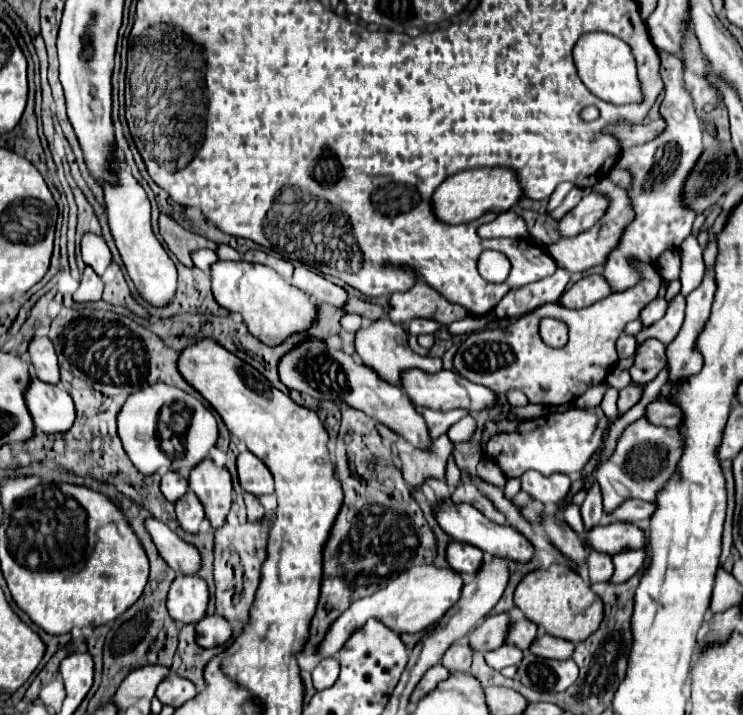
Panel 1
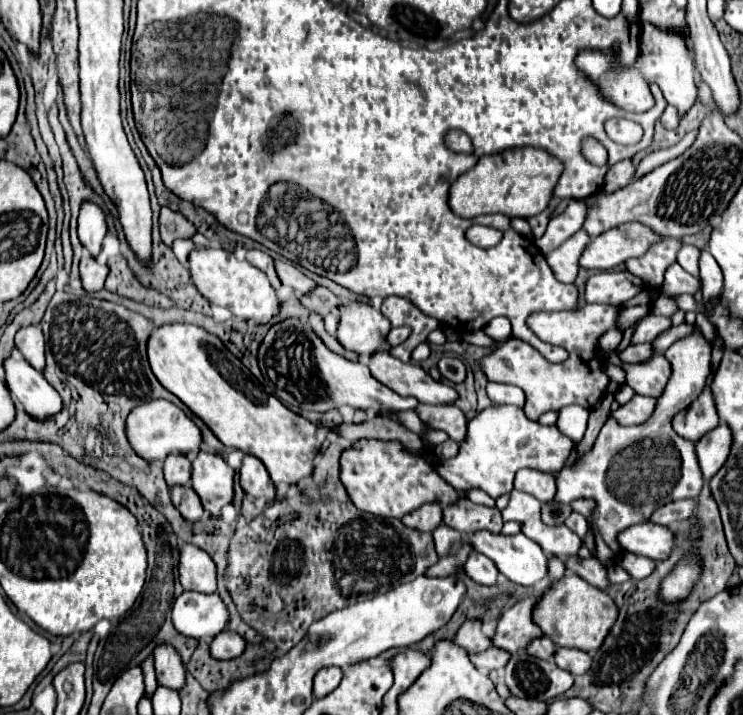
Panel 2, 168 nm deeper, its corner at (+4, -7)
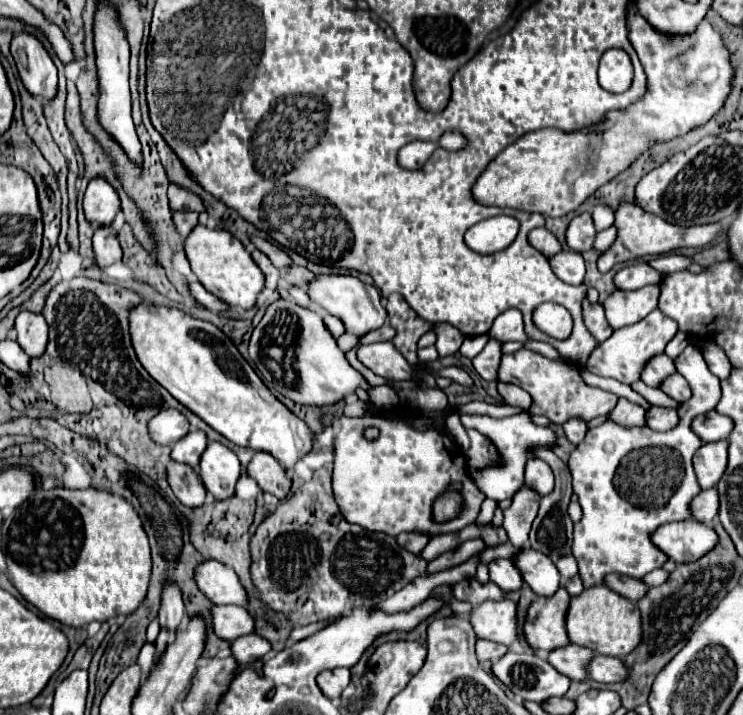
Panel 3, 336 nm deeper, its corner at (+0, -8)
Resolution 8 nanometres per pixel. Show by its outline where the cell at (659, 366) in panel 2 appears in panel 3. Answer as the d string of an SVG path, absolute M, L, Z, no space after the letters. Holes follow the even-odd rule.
M678 372L670 374L668 378L664 378L658 388L664 394L668 394L672 400L676 400L676 402L686 402L690 398L690 386Z

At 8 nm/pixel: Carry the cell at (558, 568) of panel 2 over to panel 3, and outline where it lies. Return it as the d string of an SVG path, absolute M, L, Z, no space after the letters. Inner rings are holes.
M564 586L558 588L554 596L538 596L526 610L524 620L524 638L532 650L548 652L556 646L566 646L564 614L570 602L570 594Z

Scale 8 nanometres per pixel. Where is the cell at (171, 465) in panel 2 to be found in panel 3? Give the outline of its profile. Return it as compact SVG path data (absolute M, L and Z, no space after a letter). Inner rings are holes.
M190 432L186 438L182 438L180 442L176 442L172 446L170 458L174 462L198 468L198 462L200 462L200 456L202 456L204 450L206 450L206 436L204 436L204 432Z

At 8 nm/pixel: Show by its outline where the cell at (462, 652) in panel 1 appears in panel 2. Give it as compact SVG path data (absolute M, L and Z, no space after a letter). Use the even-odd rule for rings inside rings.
M466 619L458 633L456 633L456 643L462 645L470 655L472 653L478 653L478 651L484 651L490 647L490 637L482 633L482 621L480 619Z

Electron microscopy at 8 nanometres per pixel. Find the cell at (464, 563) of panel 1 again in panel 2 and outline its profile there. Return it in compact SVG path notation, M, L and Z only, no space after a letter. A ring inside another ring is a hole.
M476 551L468 557L468 561L464 565L464 571L466 571L466 575L470 579L474 579L480 585L496 585L498 575L500 575L500 571L496 569L494 561L488 559L482 553L476 553Z

